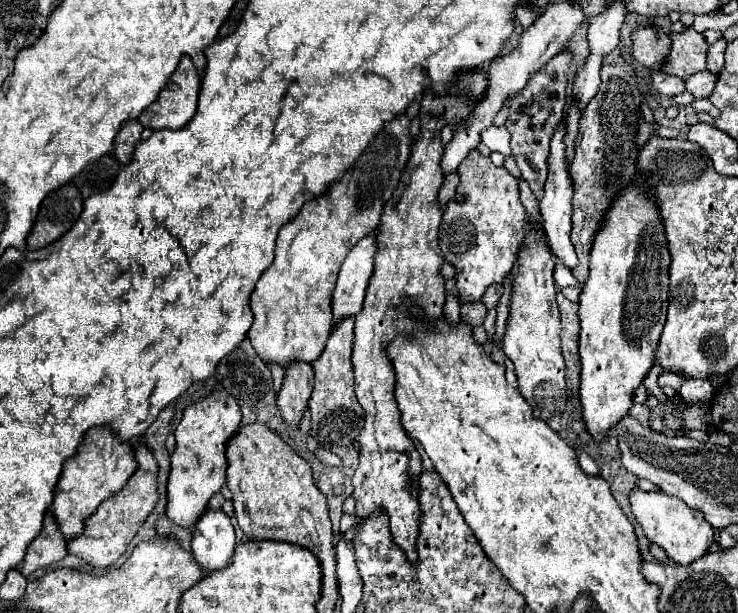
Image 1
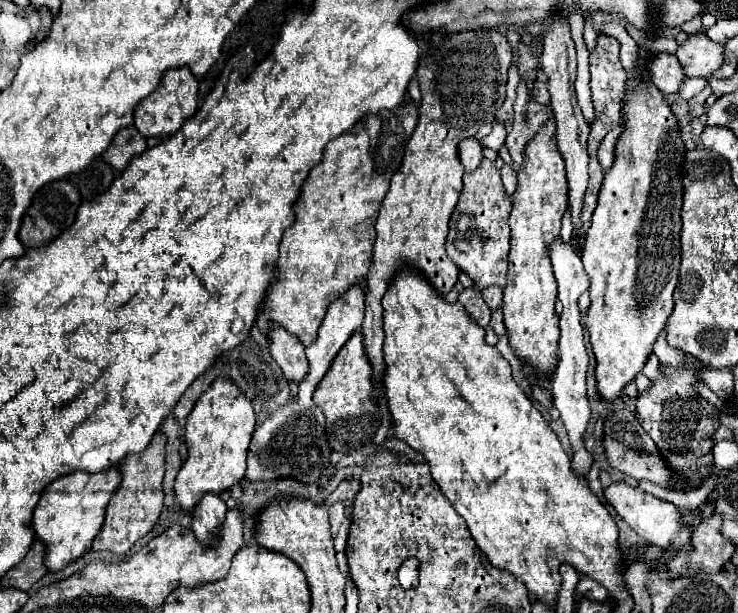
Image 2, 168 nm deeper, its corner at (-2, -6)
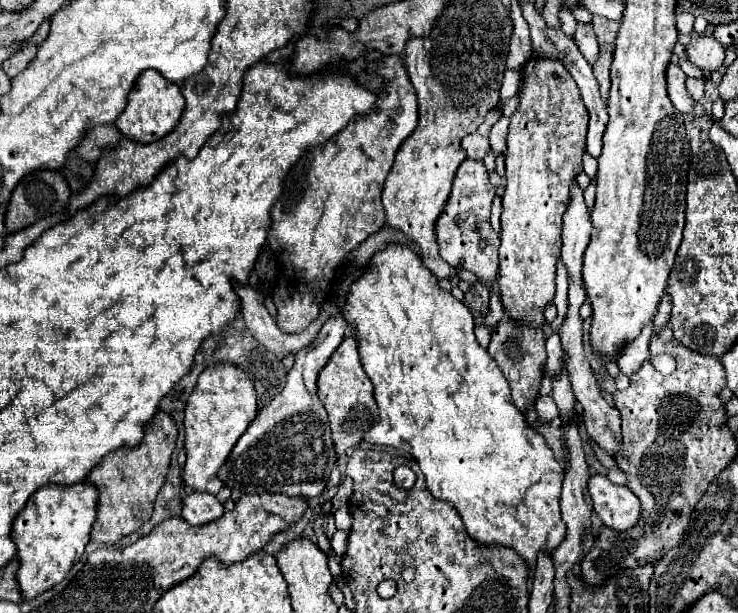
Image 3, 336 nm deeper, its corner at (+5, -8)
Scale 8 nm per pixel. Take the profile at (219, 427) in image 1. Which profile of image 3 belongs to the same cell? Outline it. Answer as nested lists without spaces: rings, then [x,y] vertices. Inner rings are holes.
[[[213,364],[205,368],[185,406],[185,452],[187,452],[187,462],[183,468],[185,486],[197,492],[217,494],[223,488],[223,482],[217,480],[217,470],[223,466],[235,442],[247,430],[247,426],[253,422],[255,416],[257,416],[257,394],[253,382],[249,380],[249,376],[245,376],[241,368],[237,368],[235,364]]]

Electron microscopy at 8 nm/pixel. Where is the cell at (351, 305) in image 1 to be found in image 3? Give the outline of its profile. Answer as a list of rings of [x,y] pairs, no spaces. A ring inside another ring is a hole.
[[[335,314],[325,322],[313,344],[297,352],[283,392],[257,412],[255,420],[237,440],[229,460],[225,460],[221,466],[217,476],[227,488],[239,488],[243,494],[281,492],[287,496],[307,498],[315,498],[325,490],[337,454],[333,448],[325,406],[317,398],[317,376],[327,364],[331,352],[343,342],[345,332],[347,324],[343,316]]]

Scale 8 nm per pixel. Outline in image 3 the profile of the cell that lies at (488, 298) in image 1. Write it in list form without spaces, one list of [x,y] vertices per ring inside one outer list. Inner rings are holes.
[[[477,282],[475,286],[471,286],[471,290],[465,294],[465,306],[473,312],[475,324],[481,326],[485,316],[487,316],[487,304],[489,304],[489,288],[481,282]]]

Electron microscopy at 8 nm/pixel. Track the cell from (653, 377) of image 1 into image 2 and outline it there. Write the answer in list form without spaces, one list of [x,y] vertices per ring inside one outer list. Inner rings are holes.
[[[662,332],[654,344],[654,354],[658,356],[660,364],[662,366],[684,366],[686,362],[686,356],[680,352],[680,350],[672,350],[666,342],[666,334]]]

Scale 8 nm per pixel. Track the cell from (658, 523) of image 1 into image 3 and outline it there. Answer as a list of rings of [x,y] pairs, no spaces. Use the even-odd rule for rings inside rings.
[[[595,474],[589,478],[587,490],[593,500],[593,508],[605,526],[627,530],[639,520],[639,500],[627,486],[617,486],[607,476]]]

